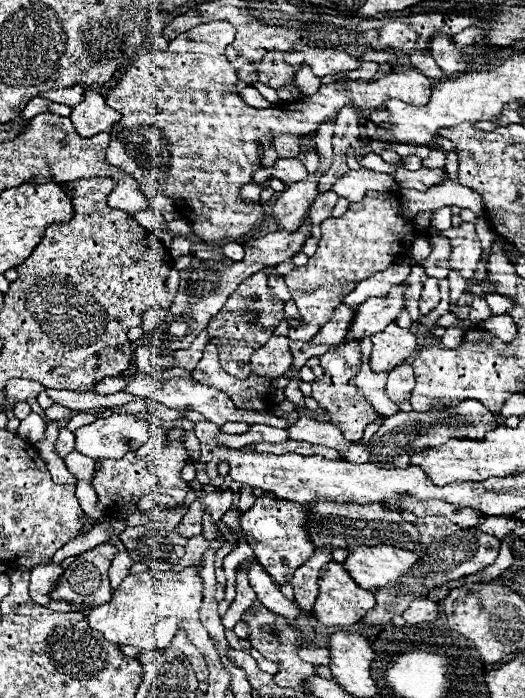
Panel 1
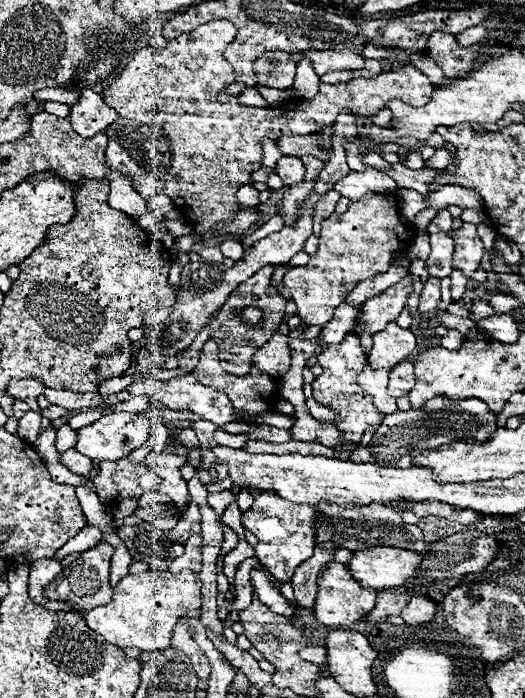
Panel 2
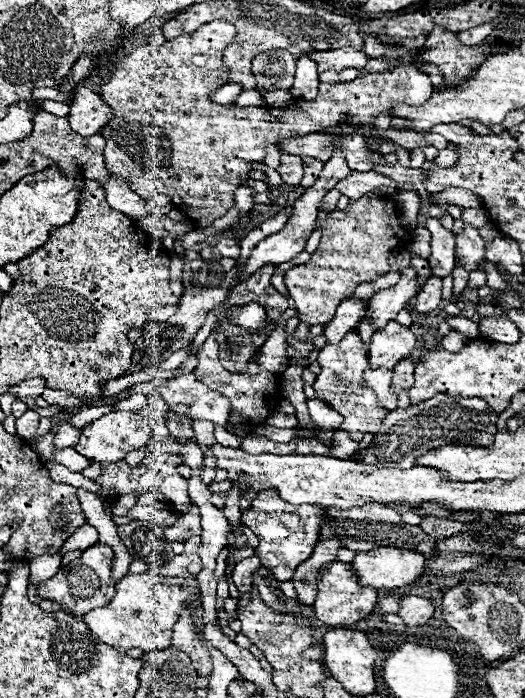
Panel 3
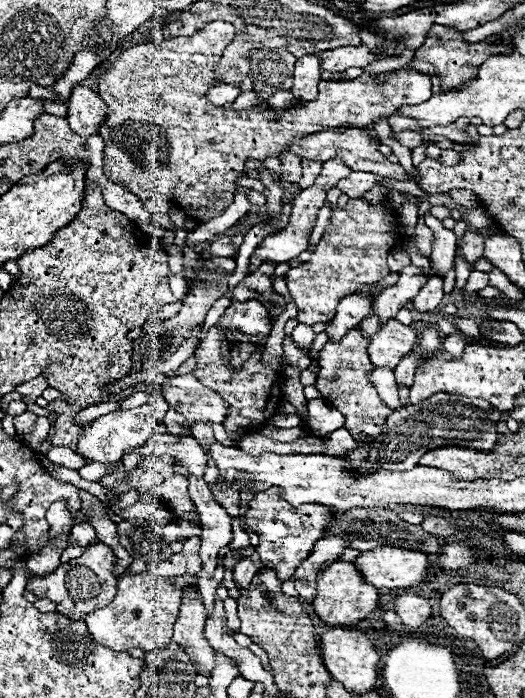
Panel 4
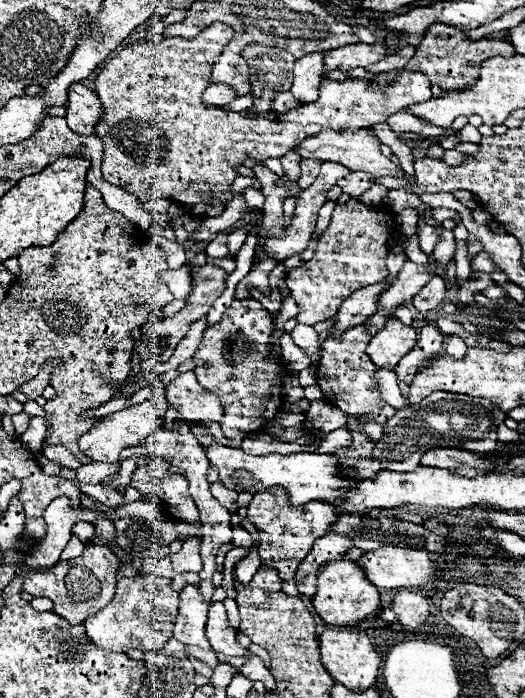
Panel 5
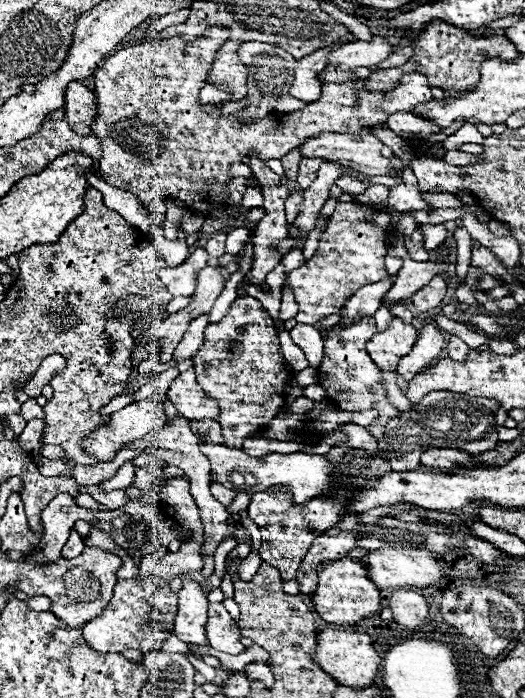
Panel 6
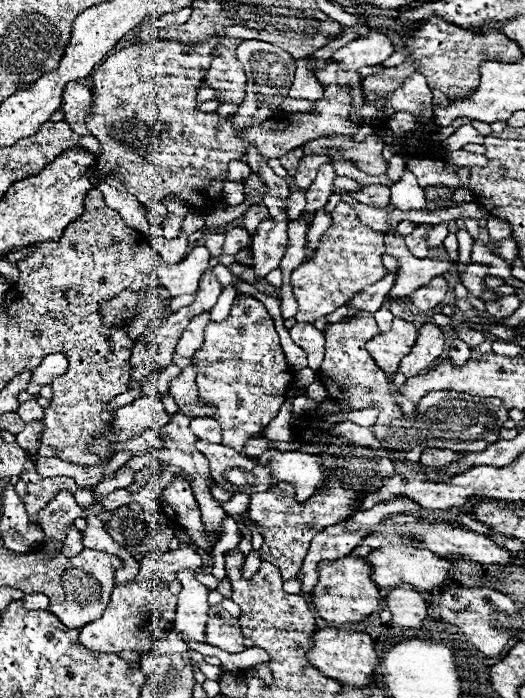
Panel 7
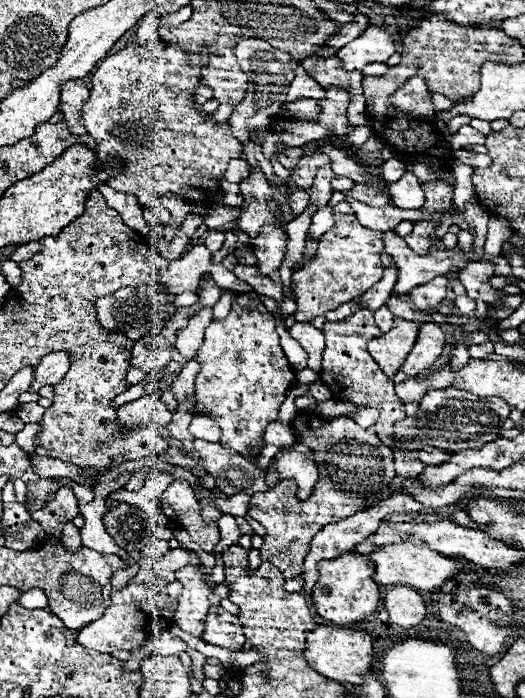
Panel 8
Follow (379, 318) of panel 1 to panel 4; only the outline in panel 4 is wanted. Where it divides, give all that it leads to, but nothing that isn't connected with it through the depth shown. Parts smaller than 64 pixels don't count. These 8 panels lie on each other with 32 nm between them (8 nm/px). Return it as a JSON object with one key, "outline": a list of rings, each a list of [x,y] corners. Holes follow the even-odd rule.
{"outline":[[[414,264],[404,266],[400,270],[400,280],[390,288],[380,290],[374,298],[374,314],[380,316],[382,324],[386,320],[394,318],[398,308],[402,308],[406,302],[410,302],[422,288],[422,284],[426,284],[428,278],[430,276],[418,272],[418,266],[414,266]]]}

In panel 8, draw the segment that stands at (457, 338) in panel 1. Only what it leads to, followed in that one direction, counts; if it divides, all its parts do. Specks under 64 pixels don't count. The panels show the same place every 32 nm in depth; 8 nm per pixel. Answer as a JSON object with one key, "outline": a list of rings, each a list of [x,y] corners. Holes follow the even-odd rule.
{"outline":[[[458,340],[458,342],[454,344],[454,348],[452,348],[452,354],[450,354],[450,358],[452,358],[450,366],[452,366],[454,370],[460,370],[460,368],[464,368],[464,366],[468,364],[468,360],[470,360],[468,346],[466,346],[462,340]]]}

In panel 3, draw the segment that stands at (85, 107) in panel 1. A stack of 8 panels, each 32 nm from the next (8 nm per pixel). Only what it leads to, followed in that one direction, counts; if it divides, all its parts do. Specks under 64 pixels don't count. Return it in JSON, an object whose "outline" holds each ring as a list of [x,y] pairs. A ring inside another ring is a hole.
{"outline":[[[78,86],[74,90],[74,98],[70,102],[70,114],[68,114],[74,132],[78,132],[84,138],[94,136],[102,130],[102,126],[110,120],[110,116],[112,110],[110,106],[104,104],[100,94],[84,86]]]}

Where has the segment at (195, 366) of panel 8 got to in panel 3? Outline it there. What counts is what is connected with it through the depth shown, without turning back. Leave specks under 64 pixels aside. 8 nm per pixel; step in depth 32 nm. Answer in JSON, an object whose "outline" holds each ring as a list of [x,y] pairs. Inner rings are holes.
{"outline":[[[192,374],[164,380],[156,390],[164,396],[170,410],[190,420],[208,420],[222,426],[230,418],[230,402],[216,390],[198,382]]]}

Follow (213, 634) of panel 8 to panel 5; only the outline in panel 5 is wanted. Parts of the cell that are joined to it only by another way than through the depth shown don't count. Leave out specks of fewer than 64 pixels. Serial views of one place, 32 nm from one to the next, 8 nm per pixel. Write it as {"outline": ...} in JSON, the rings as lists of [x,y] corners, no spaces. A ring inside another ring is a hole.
{"outline":[[[212,602],[208,612],[208,624],[206,624],[206,636],[216,652],[228,654],[228,656],[244,656],[248,654],[248,648],[240,646],[236,636],[238,630],[228,624],[228,614],[222,602]]]}

